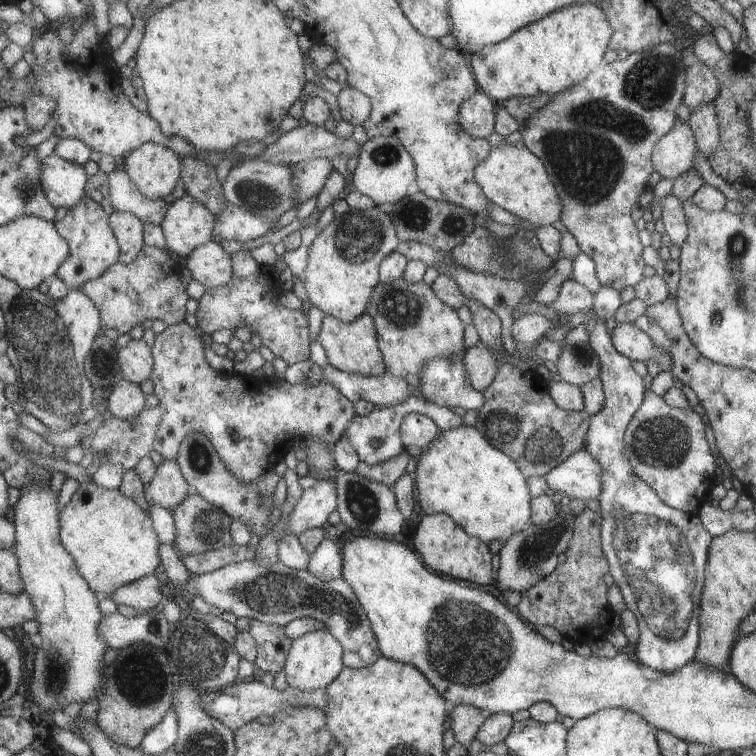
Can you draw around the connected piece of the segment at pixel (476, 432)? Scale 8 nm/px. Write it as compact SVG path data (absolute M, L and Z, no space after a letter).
M462 425L438 432L438 437L421 451L415 473L419 506L424 513L448 514L473 537L489 543L492 540L506 542L514 532L518 533L530 524L532 498L527 477L516 461L496 449L476 426Z

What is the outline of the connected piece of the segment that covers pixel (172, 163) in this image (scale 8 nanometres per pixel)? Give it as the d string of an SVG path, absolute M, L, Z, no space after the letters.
M144 143L123 157L123 168L148 200L166 198L181 178L182 159L156 143Z

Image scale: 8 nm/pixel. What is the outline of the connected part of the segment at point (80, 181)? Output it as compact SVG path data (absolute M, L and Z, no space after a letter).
M54 153L42 160L40 180L47 199L56 209L75 207L88 186L88 174L82 166L76 166Z

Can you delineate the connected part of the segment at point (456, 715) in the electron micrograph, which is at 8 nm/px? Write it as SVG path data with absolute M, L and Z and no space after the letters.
M453 705L452 712L448 712L448 724L454 732L455 740L468 746L487 715L487 712L475 706Z

